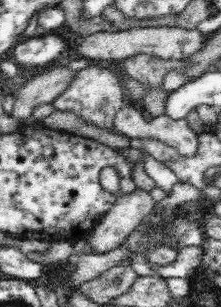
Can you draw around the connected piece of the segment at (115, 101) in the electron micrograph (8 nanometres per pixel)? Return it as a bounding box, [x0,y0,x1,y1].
[53,66,126,139]

